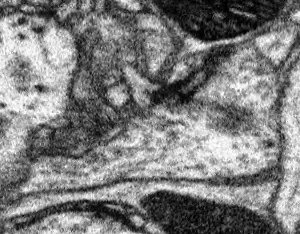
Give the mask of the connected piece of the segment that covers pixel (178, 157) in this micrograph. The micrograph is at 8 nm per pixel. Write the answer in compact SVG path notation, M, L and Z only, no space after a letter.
M251 40L244 41L238 45L229 45L226 48L216 49L216 55L208 57L205 66L194 69L190 78L186 82L181 82L174 87L170 87L167 91L155 93L153 95L153 102L150 108L140 109L133 101L128 103L129 114L124 117L125 127L124 131L115 138L109 141L96 143L90 150L83 153L80 157L65 156L64 154L40 155L28 163L28 173L25 179L20 181L18 190L21 196L30 194L38 194L40 192L49 192L56 190L80 190L100 187L102 185L110 184L110 182L120 180L159 180L159 179L173 179L173 180L190 180L190 181L207 181L207 182L238 182L248 179L255 179L263 175L268 175L268 172L279 165L282 147L282 136L279 130L279 99L283 93L282 87L277 80L276 68L258 54L256 46Z

